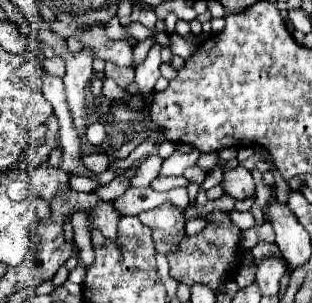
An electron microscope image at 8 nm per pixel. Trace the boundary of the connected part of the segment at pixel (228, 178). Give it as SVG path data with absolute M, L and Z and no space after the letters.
M236 167L224 171L224 191L234 199L248 199L254 195L254 179L248 169Z

